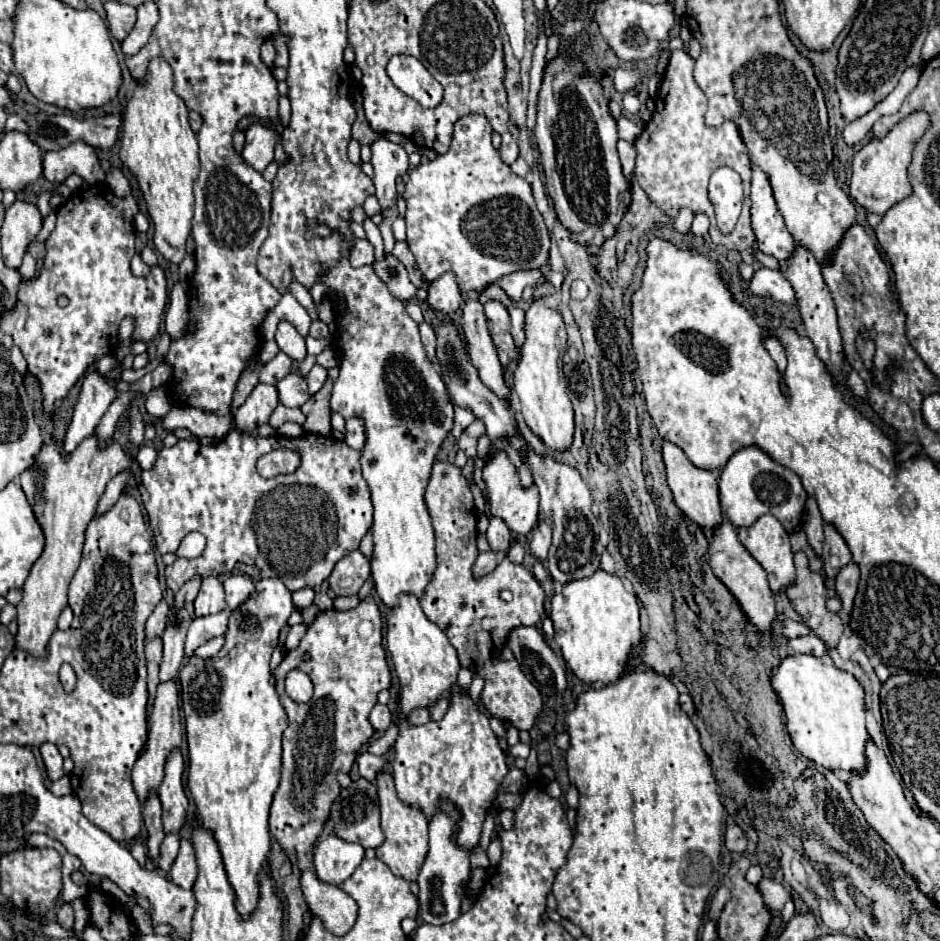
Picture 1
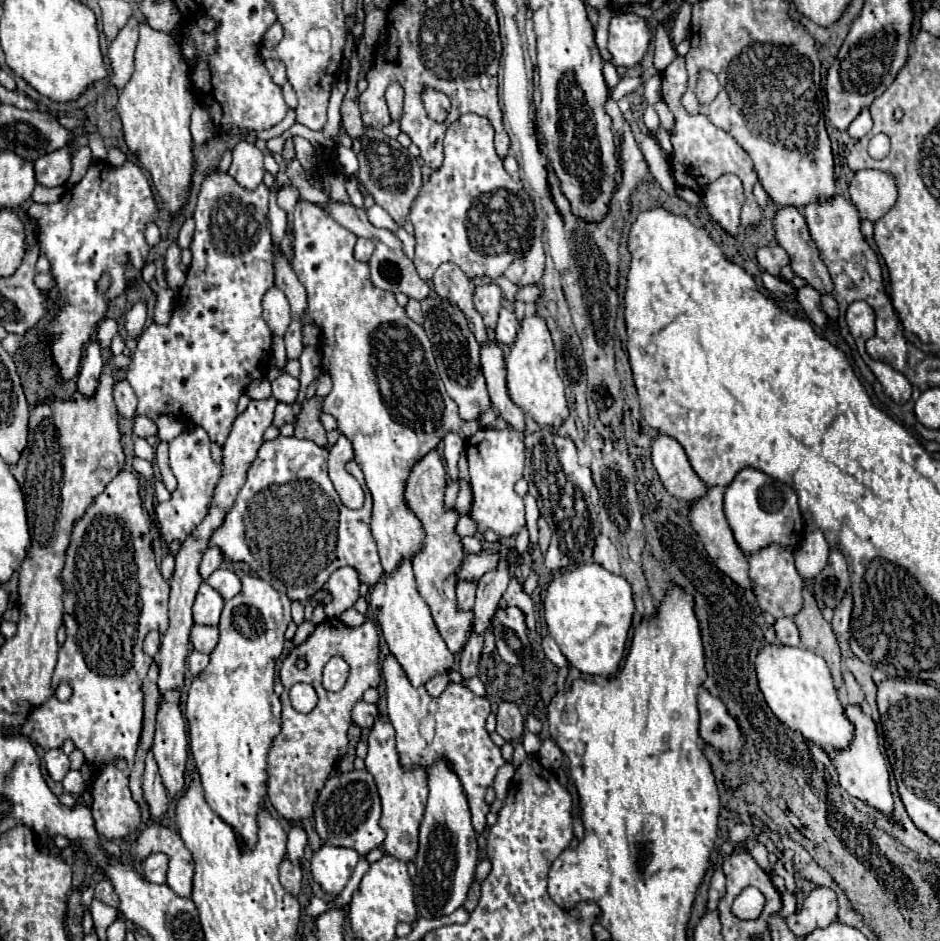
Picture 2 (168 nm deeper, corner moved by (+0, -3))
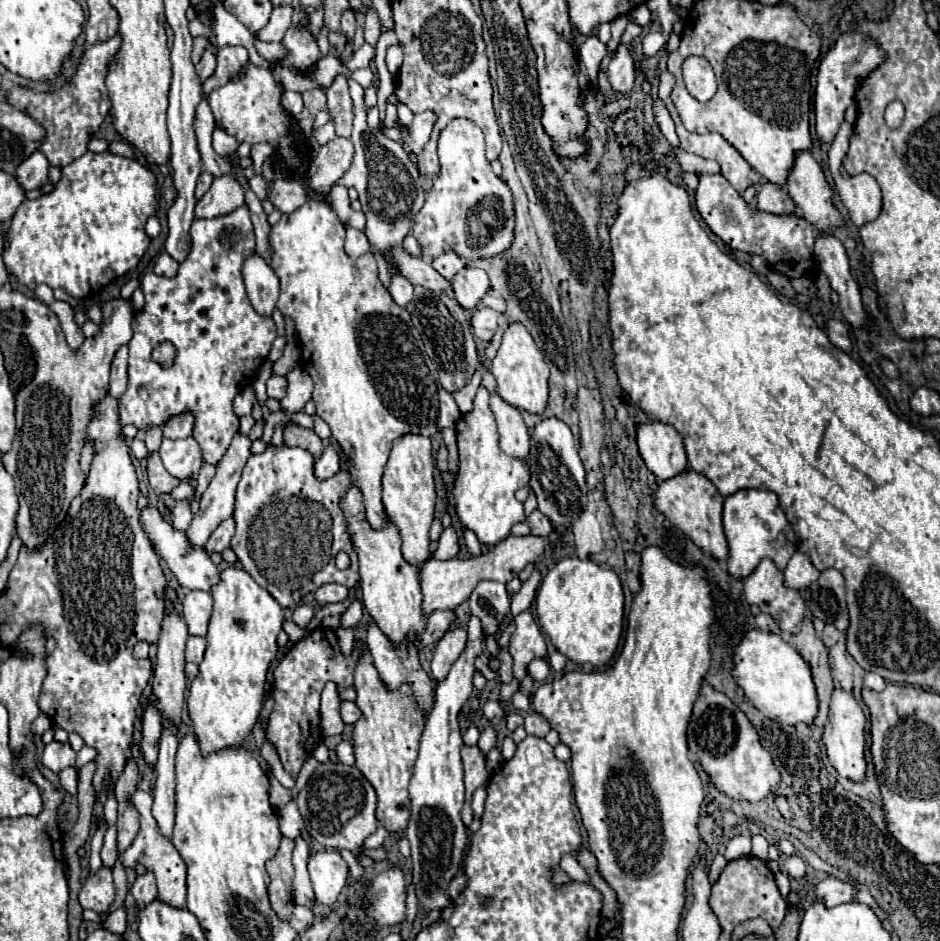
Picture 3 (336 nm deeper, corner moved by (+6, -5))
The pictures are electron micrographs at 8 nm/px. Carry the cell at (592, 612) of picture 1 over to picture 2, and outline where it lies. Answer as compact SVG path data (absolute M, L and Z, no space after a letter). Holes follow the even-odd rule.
M592 563L564 571L552 579L544 599L544 619L550 635L572 667L586 675L610 677L618 671L632 625L634 601L628 581Z

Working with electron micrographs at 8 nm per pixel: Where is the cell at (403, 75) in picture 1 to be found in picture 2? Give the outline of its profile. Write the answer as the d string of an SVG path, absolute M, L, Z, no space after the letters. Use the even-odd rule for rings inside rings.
M426 89L424 91L424 107L426 107L430 119L442 123L448 115L450 101L448 101L448 97L444 97L444 93L434 91L434 89Z

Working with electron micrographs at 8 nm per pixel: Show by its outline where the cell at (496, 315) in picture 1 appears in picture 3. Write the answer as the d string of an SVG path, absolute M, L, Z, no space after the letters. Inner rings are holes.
M464 267L454 279L452 279L452 289L456 293L458 303L468 309L474 311L480 307L482 297L490 291L490 281L488 275L482 269L470 269Z

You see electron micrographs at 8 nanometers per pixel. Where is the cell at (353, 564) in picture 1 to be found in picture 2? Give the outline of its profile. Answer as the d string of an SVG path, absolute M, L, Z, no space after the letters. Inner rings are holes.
M346 566L336 569L336 573L332 573L332 577L326 583L326 589L332 595L332 603L326 605L326 615L340 617L342 611L350 609L358 599L358 587L360 581L354 568Z

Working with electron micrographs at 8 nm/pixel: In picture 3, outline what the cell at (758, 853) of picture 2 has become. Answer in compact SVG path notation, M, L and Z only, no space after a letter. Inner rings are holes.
M754 835L752 837L752 855L756 859L766 861L766 857L768 857L768 841L762 835Z

